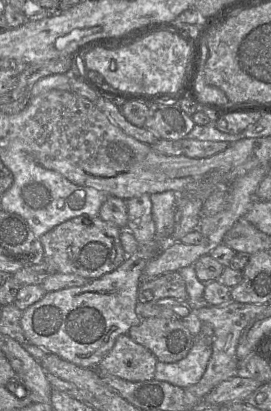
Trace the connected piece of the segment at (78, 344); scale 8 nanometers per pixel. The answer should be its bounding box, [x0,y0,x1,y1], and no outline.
[21,244,161,369]

